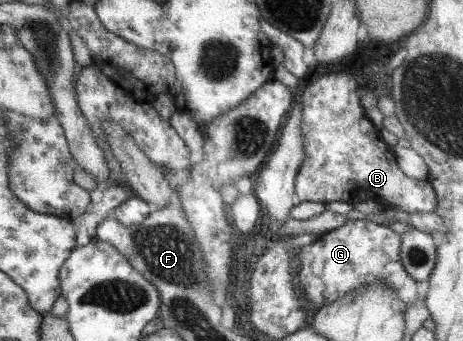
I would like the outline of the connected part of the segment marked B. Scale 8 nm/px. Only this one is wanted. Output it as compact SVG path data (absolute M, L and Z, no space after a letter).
M332 73L314 77L304 89L302 97L302 140L304 161L297 170L295 194L300 202L346 201L355 204L373 199L385 209L402 209L408 214L436 212L436 192L430 182L412 179L399 168L393 150L381 136L377 127L368 119L360 105L358 85L348 73Z

